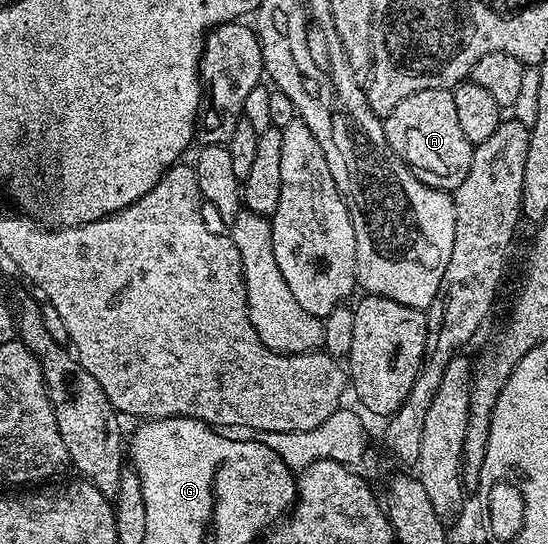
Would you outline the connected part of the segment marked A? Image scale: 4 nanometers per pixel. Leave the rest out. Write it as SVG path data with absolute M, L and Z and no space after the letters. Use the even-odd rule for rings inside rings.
M420 90L407 100L399 100L391 112L384 115L385 139L390 148L406 162L423 184L427 184L436 190L457 190L463 180L467 180L467 172L471 172L471 160L473 159L474 143L467 140L463 128L459 125L459 115L455 112L455 100L452 90Z

